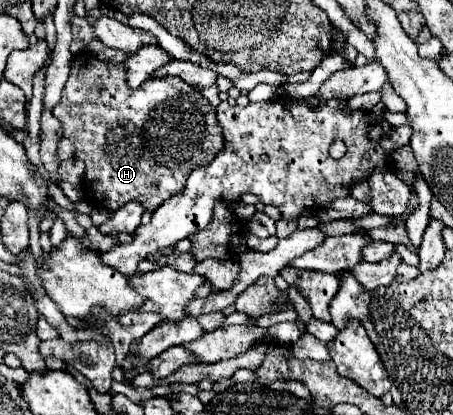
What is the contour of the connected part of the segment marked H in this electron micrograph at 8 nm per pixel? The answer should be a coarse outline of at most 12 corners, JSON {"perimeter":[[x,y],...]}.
{"perimeter":[[82,50],[52,114],[112,212],[154,212],[224,150],[178,78]]}

